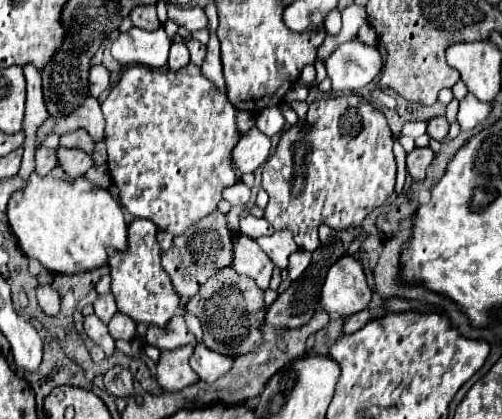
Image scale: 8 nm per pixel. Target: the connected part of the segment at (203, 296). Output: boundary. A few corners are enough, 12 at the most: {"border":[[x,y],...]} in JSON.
{"border":[[224,268],[188,300],[202,340],[236,358],[262,344],[264,292]]}

